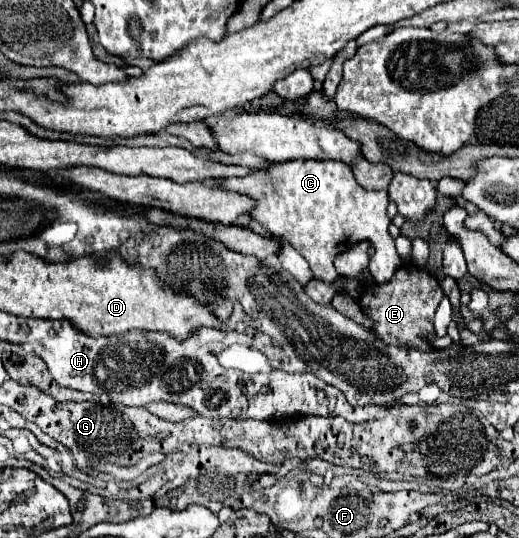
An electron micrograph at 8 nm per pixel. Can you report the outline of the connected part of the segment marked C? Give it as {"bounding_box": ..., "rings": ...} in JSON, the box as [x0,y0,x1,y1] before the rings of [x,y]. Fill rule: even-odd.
{"bounding_box":[214,159,402,284],"rings":[[[296,159],[272,163],[266,169],[252,169],[246,177],[216,179],[214,185],[224,191],[252,197],[256,207],[250,211],[250,219],[260,223],[270,235],[288,241],[308,261],[316,279],[332,283],[339,275],[334,267],[334,257],[358,241],[370,241],[376,249],[368,265],[376,284],[389,281],[402,265],[394,247],[394,237],[388,233],[388,193],[366,191],[360,187],[352,169],[342,161]]]}

